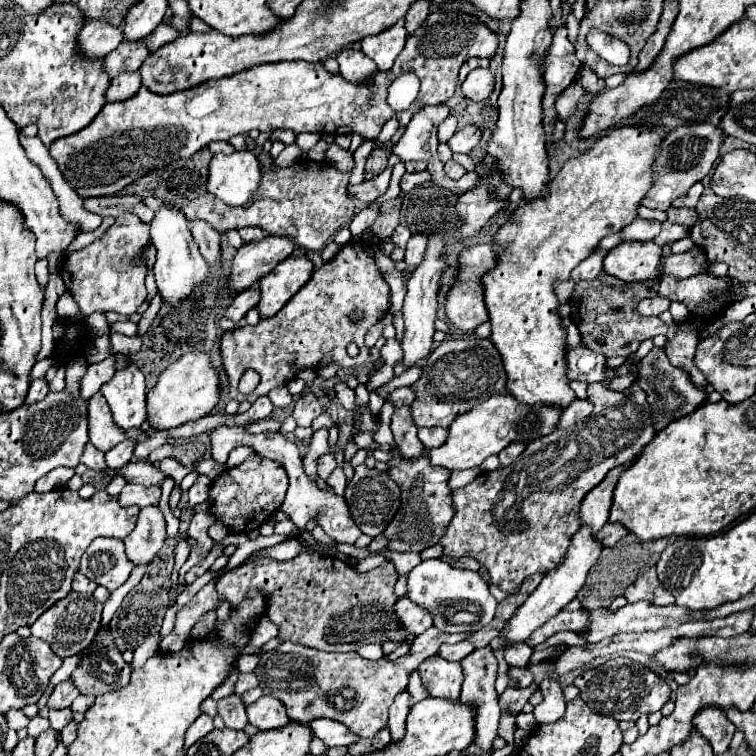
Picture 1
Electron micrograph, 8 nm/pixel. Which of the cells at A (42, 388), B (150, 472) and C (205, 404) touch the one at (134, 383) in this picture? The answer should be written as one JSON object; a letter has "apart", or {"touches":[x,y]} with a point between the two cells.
{"A":"apart","B":"apart","C":{"touches":[145,404]}}

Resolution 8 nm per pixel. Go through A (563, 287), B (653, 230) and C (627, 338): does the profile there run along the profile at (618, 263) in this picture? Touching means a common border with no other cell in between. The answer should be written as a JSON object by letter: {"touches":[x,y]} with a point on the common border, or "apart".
{"A":"apart","B":{"touches":[638,240]},"C":{"touches":[627,281]}}

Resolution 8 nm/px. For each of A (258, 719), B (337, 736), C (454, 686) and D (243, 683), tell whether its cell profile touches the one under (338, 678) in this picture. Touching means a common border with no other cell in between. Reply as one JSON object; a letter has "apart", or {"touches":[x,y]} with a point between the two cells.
{"A":{"touches":[281,703]},"B":{"touches":[338,722]},"C":{"touches":[426,658]},"D":{"touches":[256,678]}}

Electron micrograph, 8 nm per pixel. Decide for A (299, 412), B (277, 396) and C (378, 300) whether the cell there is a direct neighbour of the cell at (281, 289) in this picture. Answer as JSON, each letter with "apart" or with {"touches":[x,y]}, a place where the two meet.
{"A":"apart","B":"apart","C":{"touches":[291,296]}}

